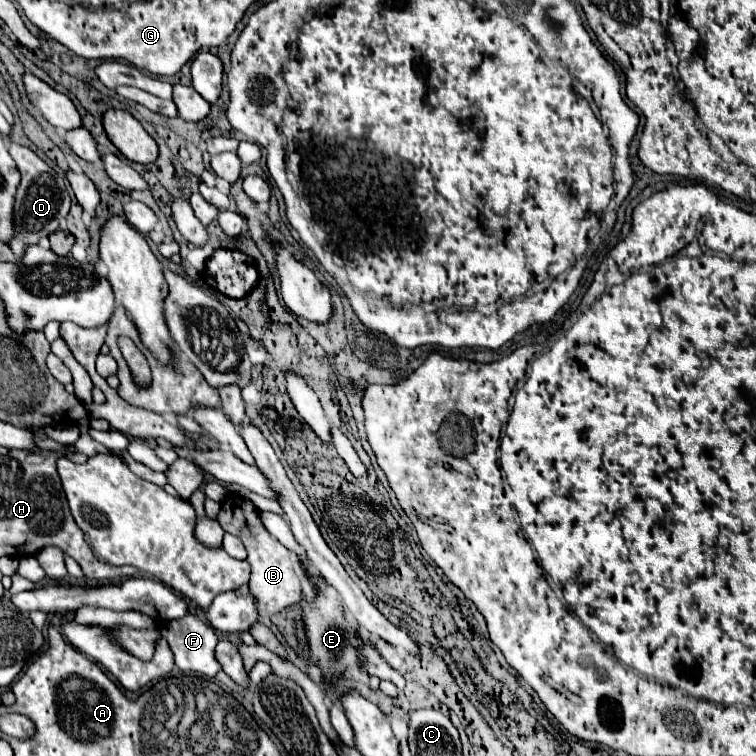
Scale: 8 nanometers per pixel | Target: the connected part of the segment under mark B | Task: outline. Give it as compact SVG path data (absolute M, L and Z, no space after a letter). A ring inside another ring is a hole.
M230 495L222 503L222 511L218 515L218 523L224 527L224 531L240 537L242 543L246 545L248 563L252 565L250 591L252 591L252 595L256 595L256 601L258 601L258 607L260 607L262 615L272 615L272 613L282 611L288 605L300 603L300 599L302 599L302 583L300 583L292 553L276 537L272 537L264 529L262 521L260 521L260 517L256 513L256 507L252 503L244 501L242 497Z

